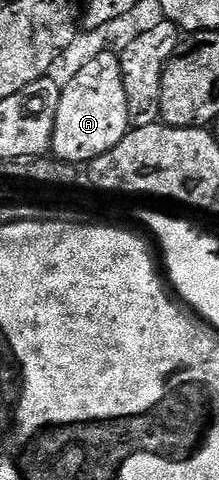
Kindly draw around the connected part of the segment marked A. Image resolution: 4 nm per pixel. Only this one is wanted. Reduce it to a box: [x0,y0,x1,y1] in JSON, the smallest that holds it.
[51,52,129,163]

